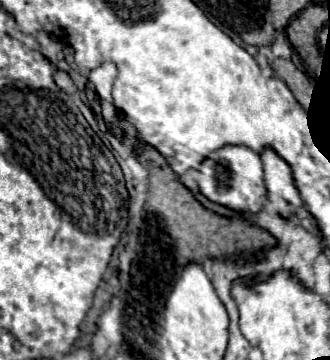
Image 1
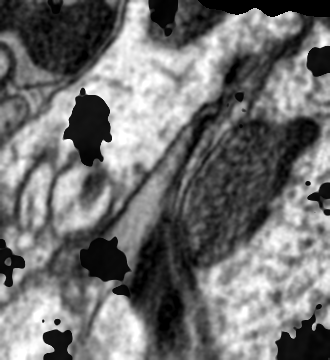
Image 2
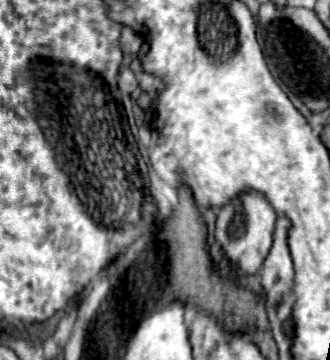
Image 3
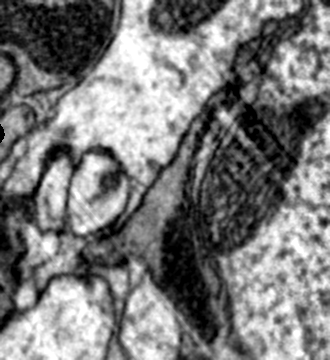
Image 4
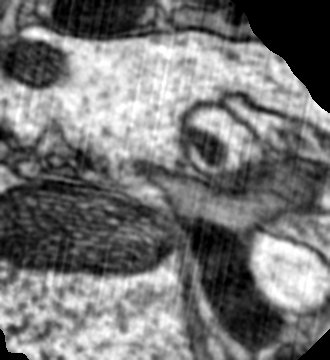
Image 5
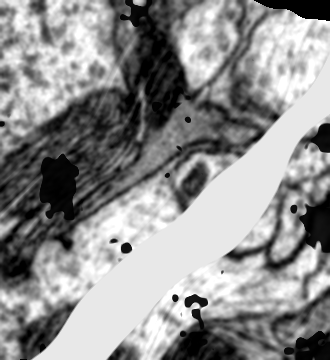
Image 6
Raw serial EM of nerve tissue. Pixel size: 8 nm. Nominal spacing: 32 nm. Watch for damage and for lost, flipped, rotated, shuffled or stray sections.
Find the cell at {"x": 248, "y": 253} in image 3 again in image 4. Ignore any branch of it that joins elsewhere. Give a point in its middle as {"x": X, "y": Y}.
{"x": 98, "y": 194}

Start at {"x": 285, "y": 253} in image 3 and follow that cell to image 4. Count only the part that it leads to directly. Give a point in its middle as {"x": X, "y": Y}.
{"x": 49, "y": 199}

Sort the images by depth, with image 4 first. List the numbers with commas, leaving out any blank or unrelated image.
4, 2, 6, 1, 5, 3

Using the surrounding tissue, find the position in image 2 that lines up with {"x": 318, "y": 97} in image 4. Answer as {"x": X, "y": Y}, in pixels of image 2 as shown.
{"x": 310, "y": 119}

